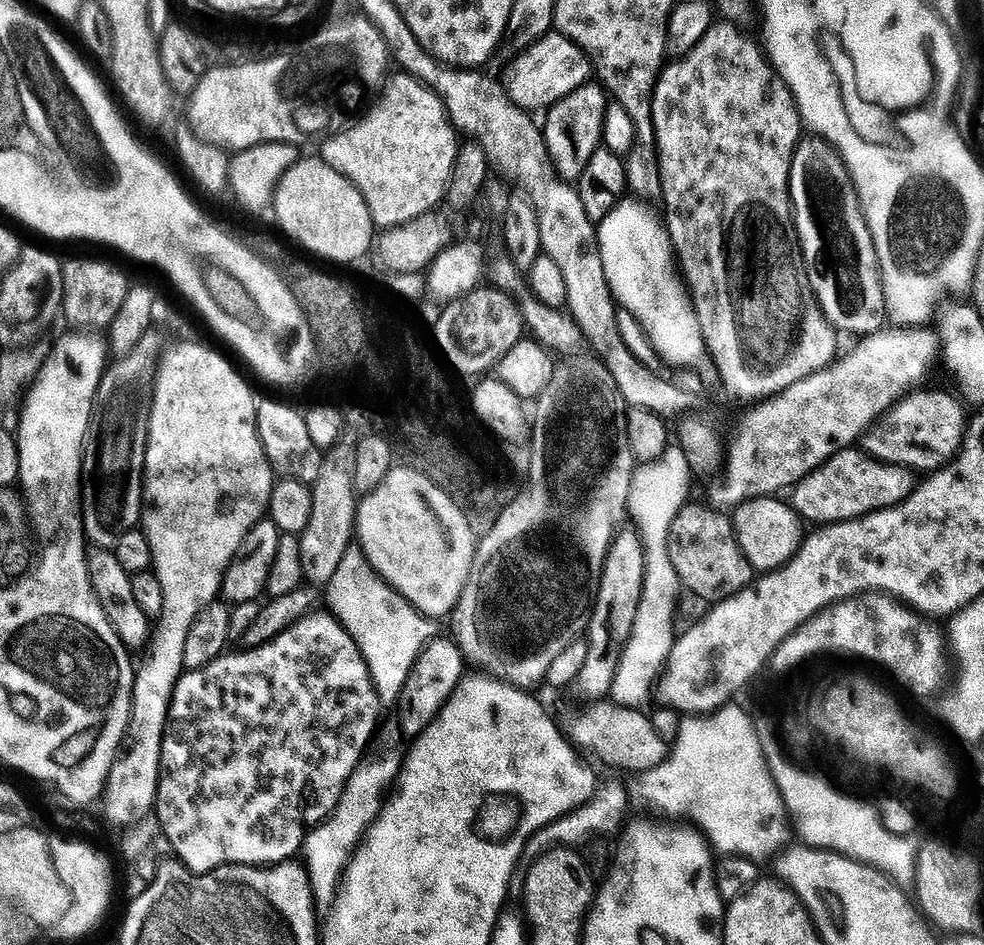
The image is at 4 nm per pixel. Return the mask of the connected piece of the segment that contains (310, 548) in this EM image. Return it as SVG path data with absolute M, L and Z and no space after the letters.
M337 446L323 457L318 478L310 485L310 522L299 538L305 581L316 588L323 589L334 578L334 574L338 574L338 566L342 566L346 550L354 544L358 496L351 483L351 472L350 452L344 446Z

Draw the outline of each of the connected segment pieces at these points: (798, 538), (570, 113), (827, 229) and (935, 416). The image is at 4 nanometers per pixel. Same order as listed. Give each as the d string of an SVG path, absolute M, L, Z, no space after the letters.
M757 498L755 500L746 500L739 505L736 516L731 517L732 527L736 530L736 540L740 544L740 549L744 552L744 557L752 564L757 573L767 574L775 572L777 568L784 567L789 560L795 556L799 550L802 541L805 539L805 525L791 503L780 501L780 498Z
M589 82L547 109L548 121L543 121L542 131L552 164L556 167L560 179L569 182L579 181L582 170L586 170L590 158L594 158L594 154L601 148L604 119L609 103L607 91L599 83Z
M823 138L811 139L801 139L792 153L788 187L806 274L820 309L833 328L841 333L853 332L856 338L871 336L886 324L874 238L868 229L852 175L840 152Z
M940 390L915 391L890 408L861 437L861 449L885 464L897 464L918 472L940 471L959 455L967 433L968 416L963 403Z

